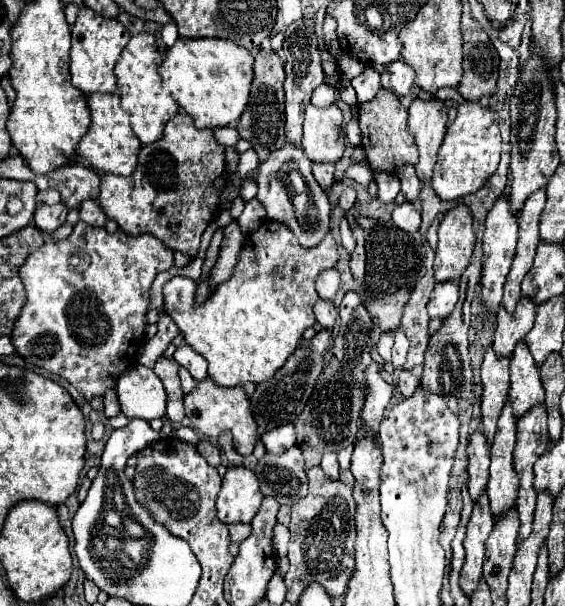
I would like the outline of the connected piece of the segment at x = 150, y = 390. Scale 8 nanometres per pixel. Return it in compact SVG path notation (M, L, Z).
M135 365L131 373L121 373L117 381L121 411L133 419L159 419L165 415L165 389L153 369Z

